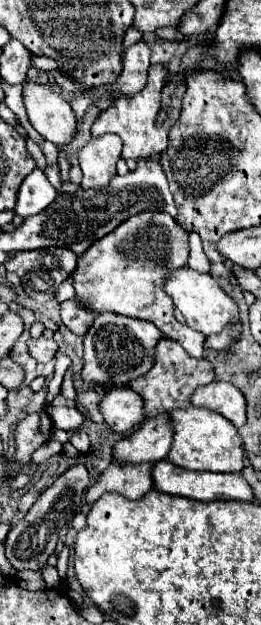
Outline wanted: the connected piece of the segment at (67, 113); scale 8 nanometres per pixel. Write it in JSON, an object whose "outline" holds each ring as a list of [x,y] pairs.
{"outline":[[[23,81],[23,105],[27,109],[27,117],[31,125],[51,143],[55,145],[65,145],[71,141],[75,135],[75,115],[71,111],[71,105],[55,91],[51,91],[51,81],[47,83],[37,83],[37,81]]]}

